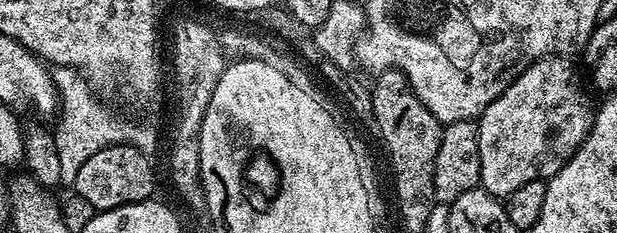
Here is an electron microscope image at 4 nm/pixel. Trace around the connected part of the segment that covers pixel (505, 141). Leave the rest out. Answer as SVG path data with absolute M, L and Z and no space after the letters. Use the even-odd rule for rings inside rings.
M549 55L522 73L518 79L479 116L480 186L491 195L504 197L527 181L553 178L593 128L594 104L589 104L576 79L574 60Z

